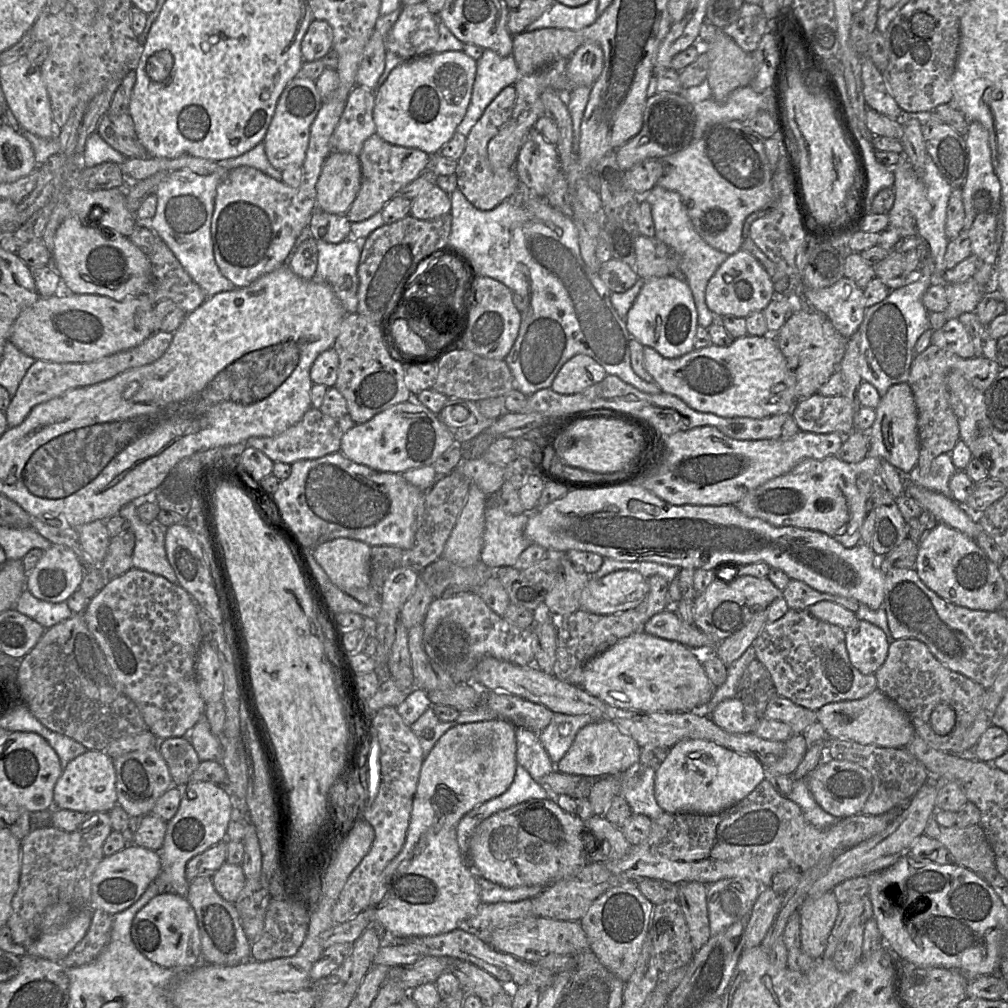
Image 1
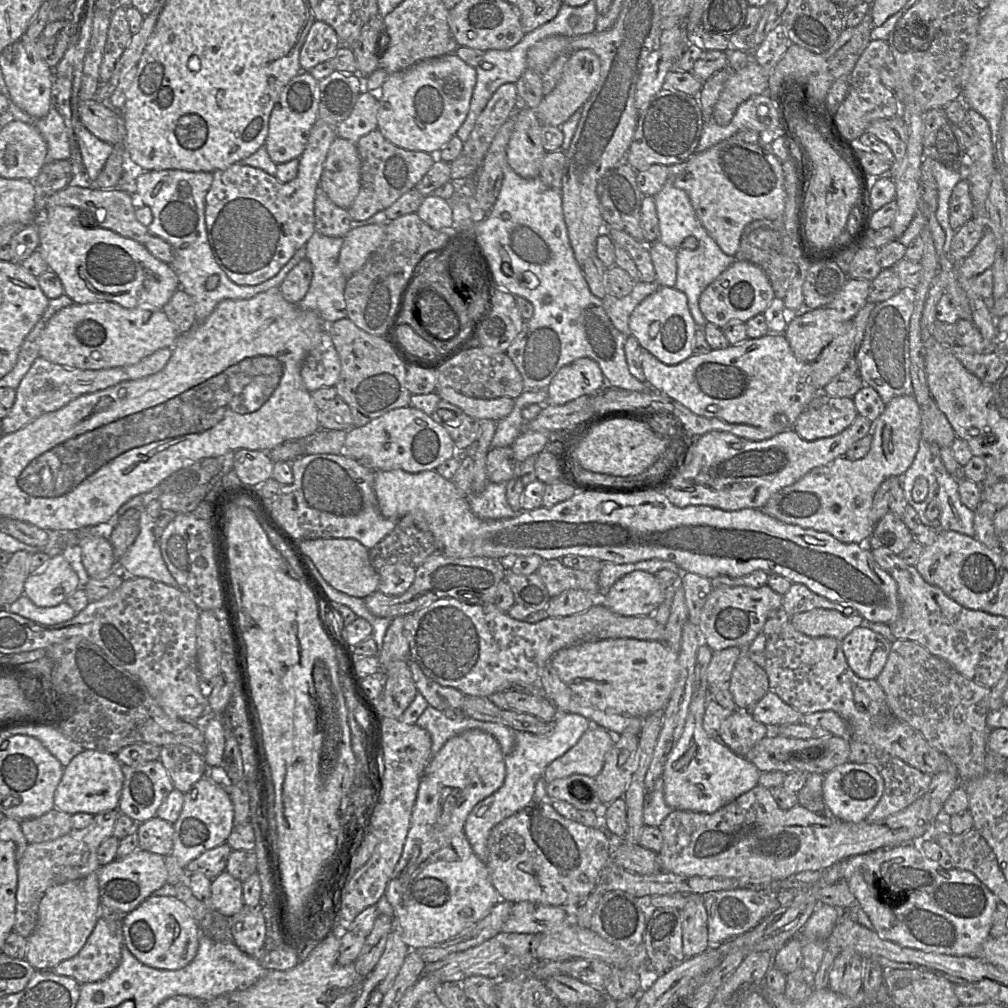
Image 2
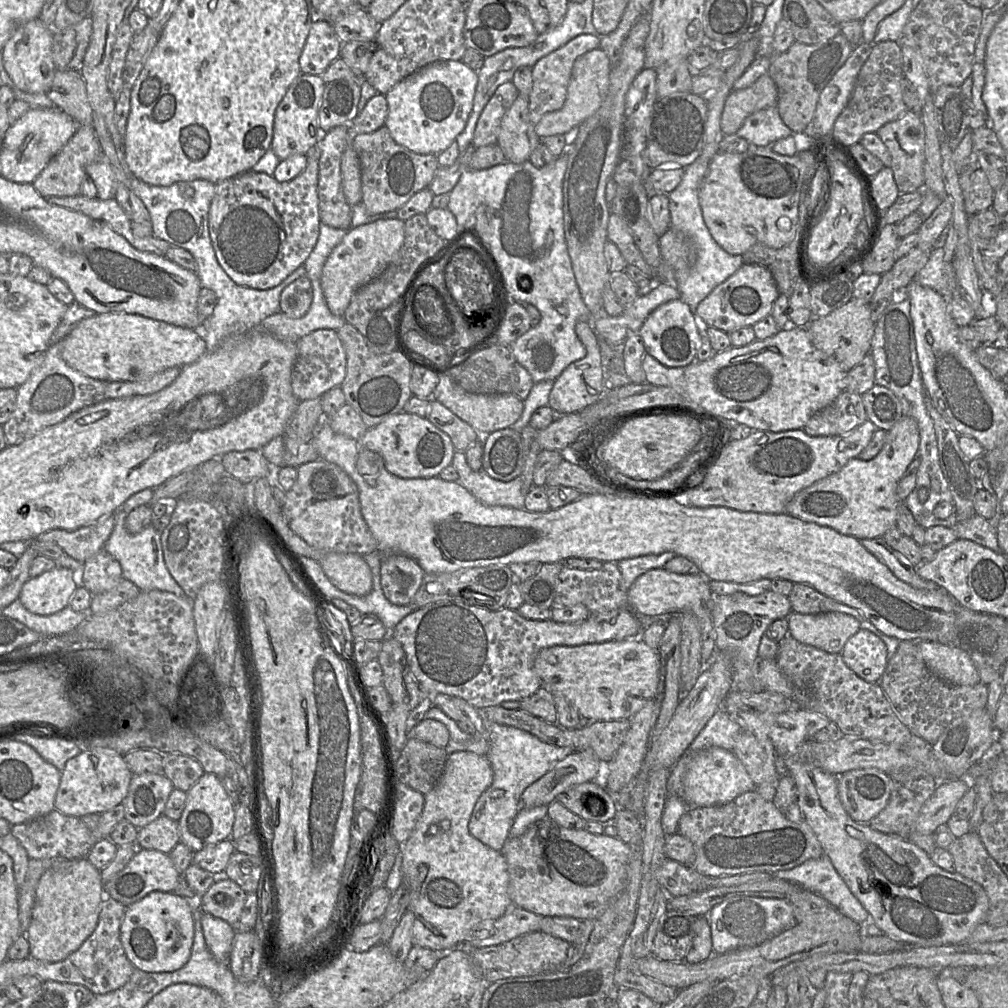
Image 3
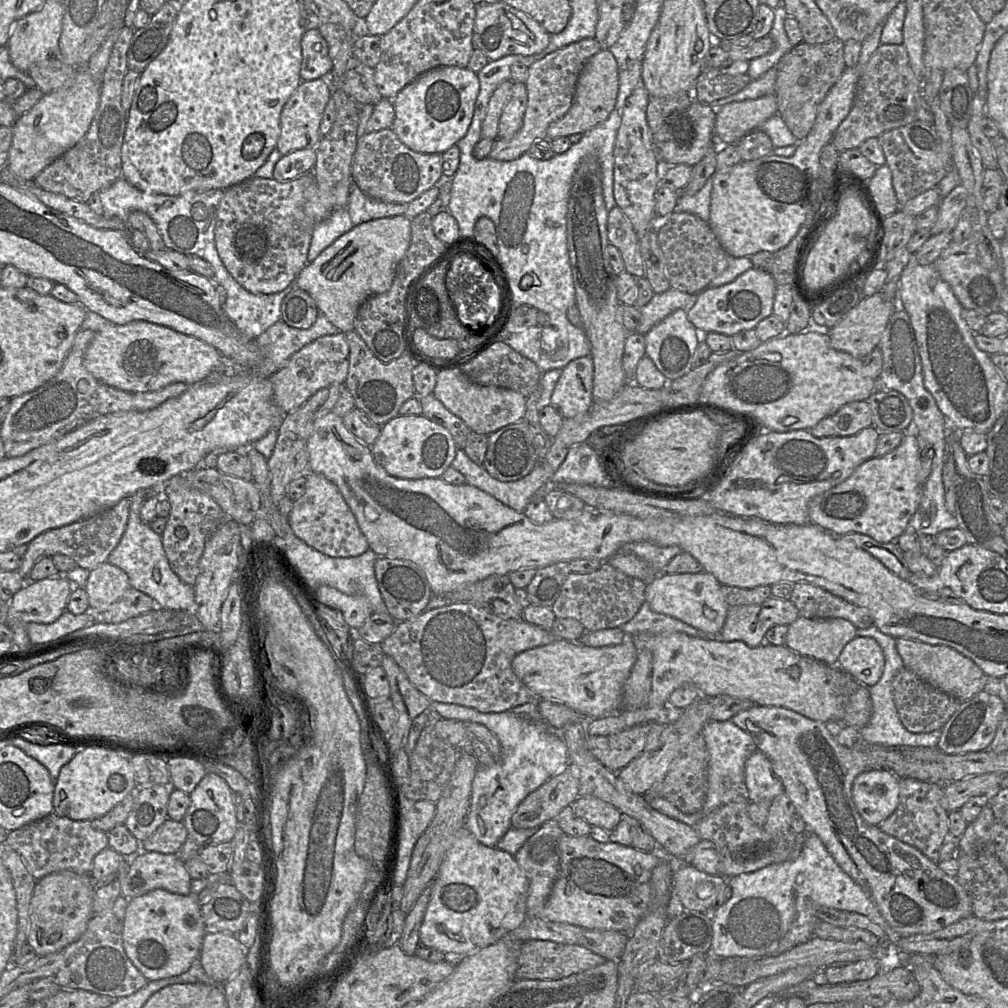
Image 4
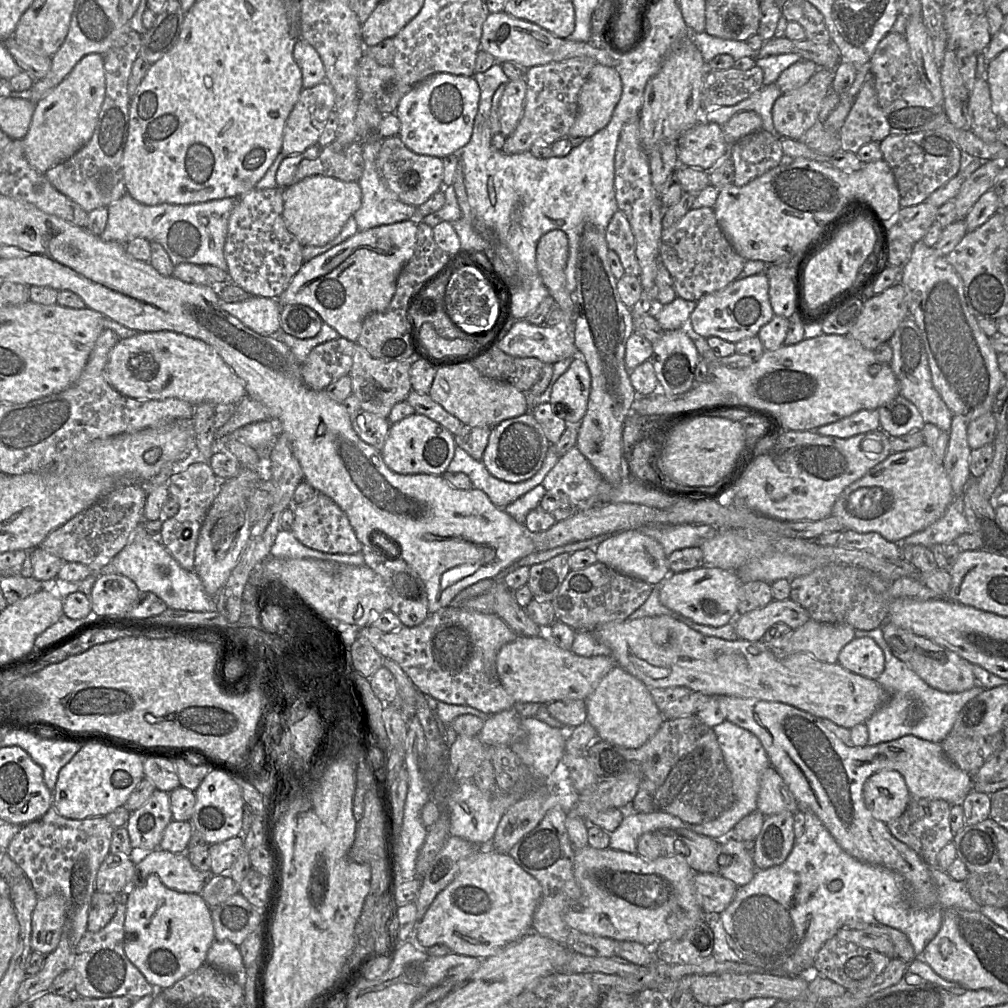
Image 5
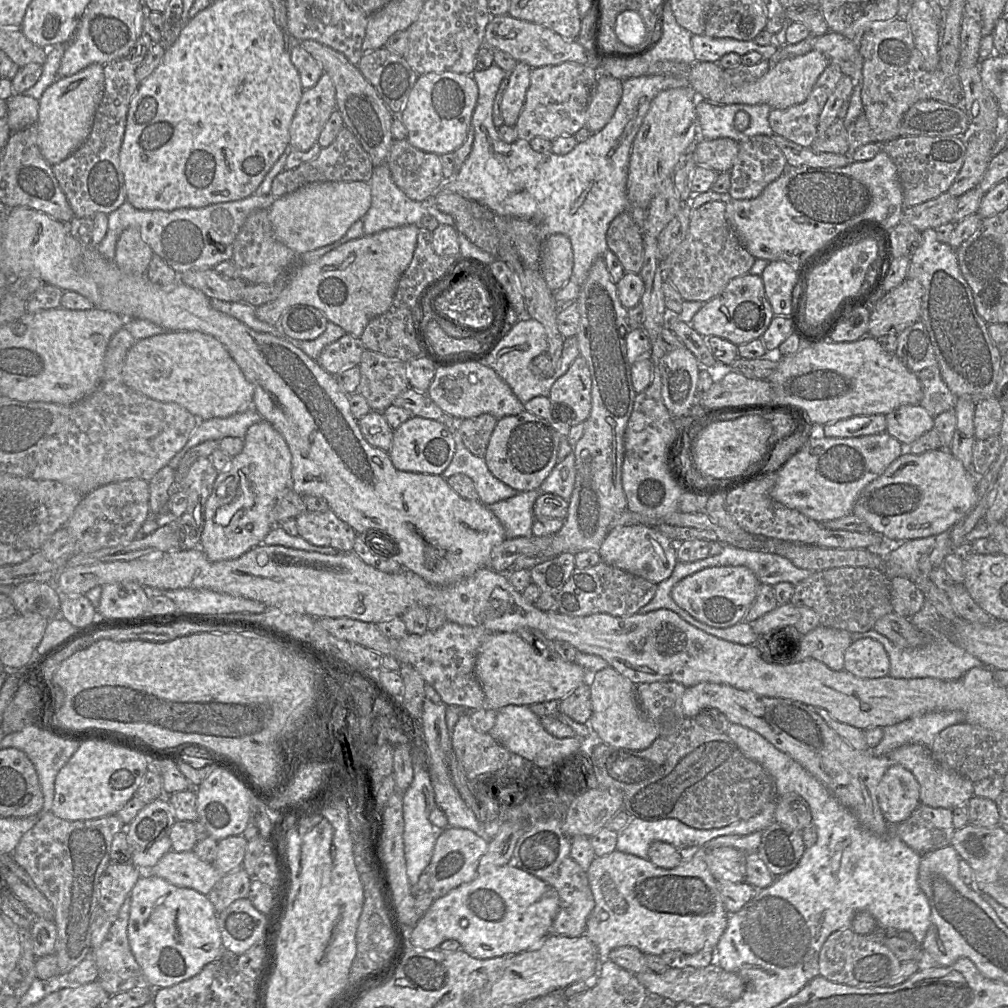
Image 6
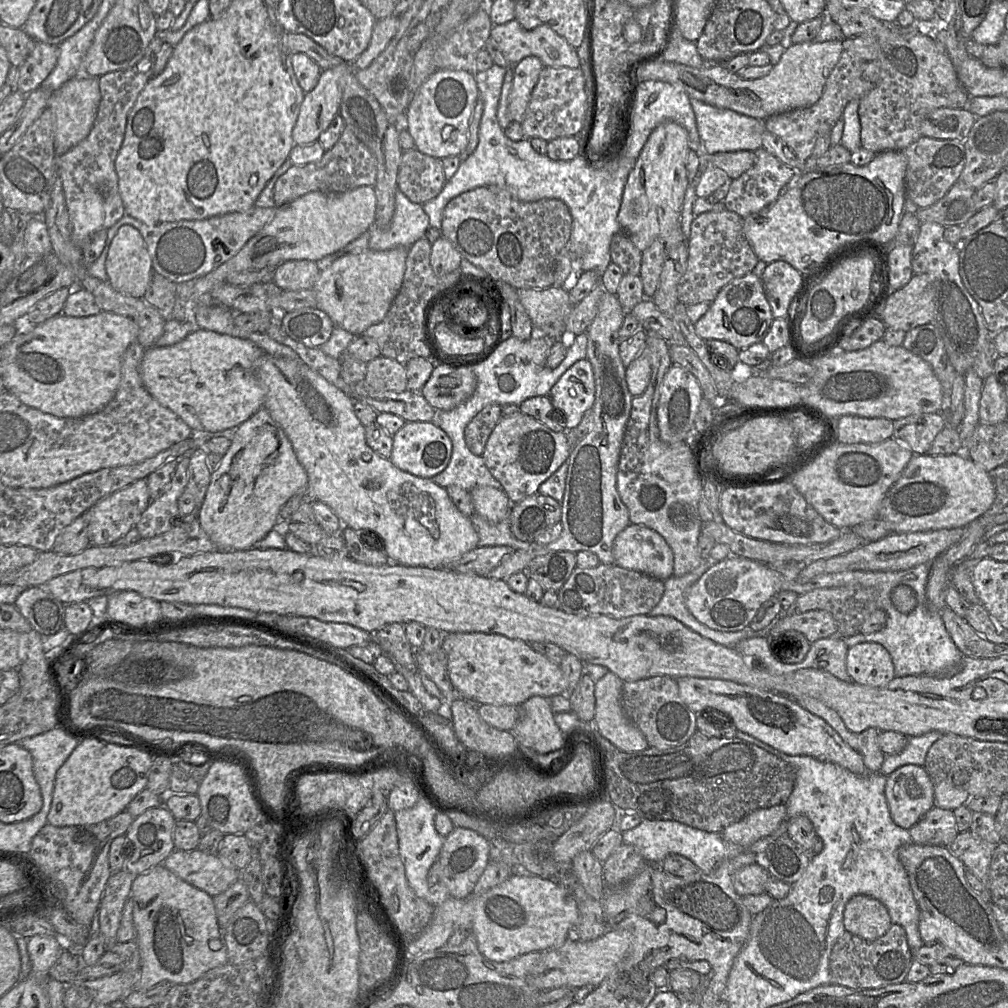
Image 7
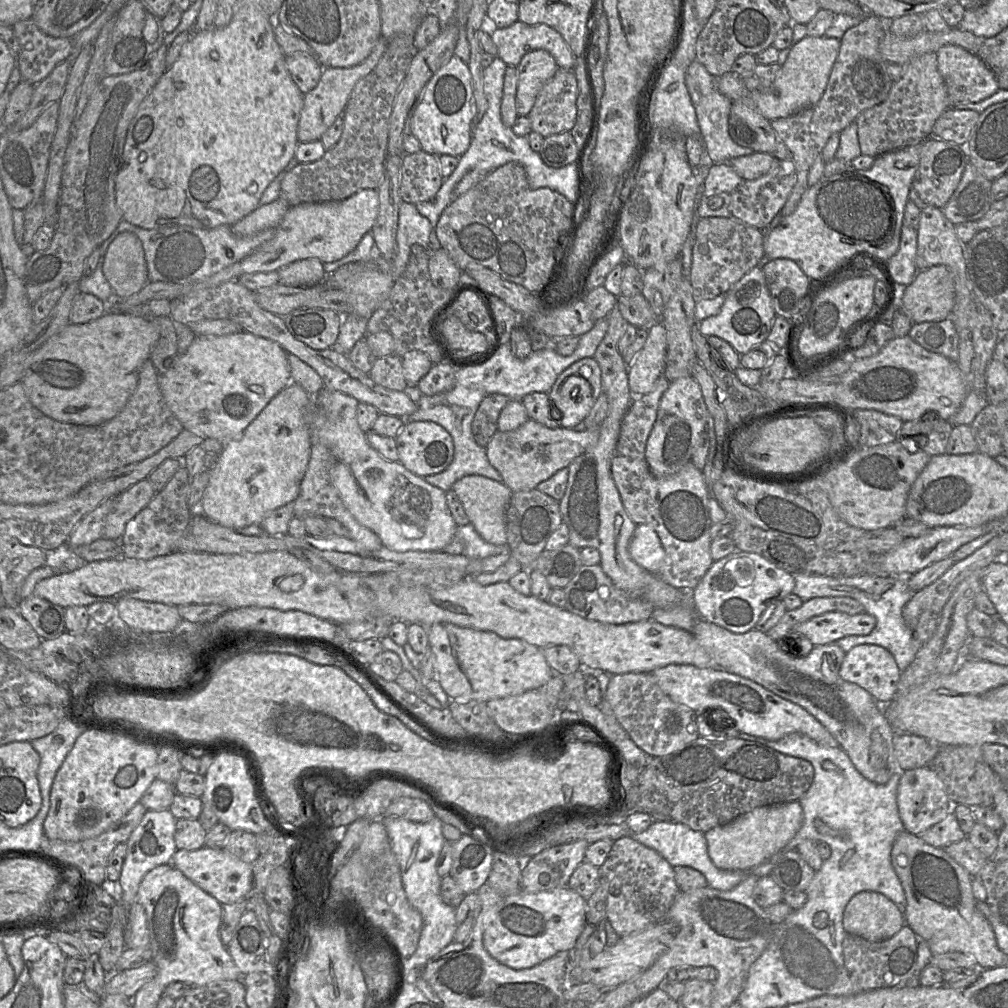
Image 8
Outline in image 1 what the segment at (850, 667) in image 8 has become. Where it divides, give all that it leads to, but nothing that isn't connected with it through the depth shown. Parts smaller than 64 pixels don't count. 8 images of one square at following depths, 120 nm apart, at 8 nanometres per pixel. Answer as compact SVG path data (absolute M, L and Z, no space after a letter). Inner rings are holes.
M857 619L845 630L845 641L850 662L864 675L875 674L888 655L890 642L885 633L878 626L865 620Z

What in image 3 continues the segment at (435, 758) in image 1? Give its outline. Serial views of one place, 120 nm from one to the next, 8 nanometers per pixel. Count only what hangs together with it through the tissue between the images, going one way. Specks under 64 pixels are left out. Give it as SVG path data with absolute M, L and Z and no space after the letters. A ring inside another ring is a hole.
M468 751L448 754L439 782L424 795L424 807L409 838L401 846L403 885L409 890L408 911L414 914L414 946L436 952L450 951L462 944L481 922L495 920L512 905L508 893L508 866L501 851L496 851L474 838L468 823L479 796L491 785L493 771L485 756Z

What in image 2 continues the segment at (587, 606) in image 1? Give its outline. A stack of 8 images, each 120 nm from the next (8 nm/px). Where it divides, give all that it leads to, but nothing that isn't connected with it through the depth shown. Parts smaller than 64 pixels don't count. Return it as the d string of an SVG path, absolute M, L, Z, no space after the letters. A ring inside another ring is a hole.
M645 571L631 572L619 580L617 580L608 591L607 595L603 597L603 603L614 613L622 616L648 616L654 614L657 608L666 599L666 589L663 590L661 584L657 580L654 574L650 574Z

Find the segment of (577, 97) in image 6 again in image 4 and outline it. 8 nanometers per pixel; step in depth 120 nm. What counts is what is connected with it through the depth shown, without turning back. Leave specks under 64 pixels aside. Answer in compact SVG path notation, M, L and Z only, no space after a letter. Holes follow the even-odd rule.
M585 38L559 48L532 63L528 67L525 82L528 100L522 126L511 139L495 139L488 157L498 161L512 161L527 153L535 141L546 139L550 124L561 119L570 109L584 64L600 49L600 44L595 38Z

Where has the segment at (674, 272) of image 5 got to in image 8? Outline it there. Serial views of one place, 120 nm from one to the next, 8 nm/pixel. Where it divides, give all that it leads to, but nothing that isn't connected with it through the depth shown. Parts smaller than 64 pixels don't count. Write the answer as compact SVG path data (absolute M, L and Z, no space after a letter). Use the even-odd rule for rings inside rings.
M735 217L700 218L696 226L689 281L695 303L713 299L738 282L765 255L762 230Z

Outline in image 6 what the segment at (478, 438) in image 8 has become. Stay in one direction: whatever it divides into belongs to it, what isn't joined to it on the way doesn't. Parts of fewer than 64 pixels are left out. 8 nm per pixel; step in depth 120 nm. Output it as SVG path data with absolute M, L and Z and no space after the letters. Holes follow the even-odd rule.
M481 414L459 422L459 434L463 444L473 455L484 457L497 421L491 414Z

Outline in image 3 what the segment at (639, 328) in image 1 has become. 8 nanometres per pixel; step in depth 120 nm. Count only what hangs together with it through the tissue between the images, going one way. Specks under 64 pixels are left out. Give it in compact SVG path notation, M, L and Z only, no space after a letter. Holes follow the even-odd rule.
M676 299L653 310L639 330L646 353L666 367L686 367L696 359L700 335L689 306Z

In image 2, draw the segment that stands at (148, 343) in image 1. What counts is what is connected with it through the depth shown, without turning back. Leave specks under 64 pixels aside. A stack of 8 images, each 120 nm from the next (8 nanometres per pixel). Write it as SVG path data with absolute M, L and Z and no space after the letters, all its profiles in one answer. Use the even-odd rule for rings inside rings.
M161 348L136 364L100 370L68 368L39 356L18 388L9 414L1 420L3 434L14 433L41 415L57 411L81 395L104 390L124 381L138 380L161 371L172 355L172 348Z

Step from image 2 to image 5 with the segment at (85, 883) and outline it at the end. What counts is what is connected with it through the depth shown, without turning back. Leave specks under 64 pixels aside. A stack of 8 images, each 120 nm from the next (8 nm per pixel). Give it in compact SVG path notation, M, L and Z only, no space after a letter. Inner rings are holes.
M60 894L39 898L32 915L32 951L51 953L59 944L65 918L65 901Z

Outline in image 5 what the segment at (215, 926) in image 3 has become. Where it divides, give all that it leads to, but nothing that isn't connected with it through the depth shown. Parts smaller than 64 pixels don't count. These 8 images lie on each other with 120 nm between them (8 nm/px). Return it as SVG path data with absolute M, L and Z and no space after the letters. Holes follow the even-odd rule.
M215 939L207 952L206 963L234 977L244 977L245 985L246 967L239 947L232 942Z

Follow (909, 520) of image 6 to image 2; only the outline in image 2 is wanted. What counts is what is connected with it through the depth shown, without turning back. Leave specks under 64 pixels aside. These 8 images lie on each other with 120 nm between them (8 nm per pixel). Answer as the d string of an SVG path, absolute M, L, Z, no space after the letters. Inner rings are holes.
M899 396L889 402L883 417L876 423L873 443L868 454L860 460L850 460L845 456L816 467L796 483L775 493L761 508L761 511L781 522L798 525L820 532L826 532L843 543L866 544L875 528L871 520L871 509L876 491L889 477L903 475L913 464L922 438L921 408L914 396Z

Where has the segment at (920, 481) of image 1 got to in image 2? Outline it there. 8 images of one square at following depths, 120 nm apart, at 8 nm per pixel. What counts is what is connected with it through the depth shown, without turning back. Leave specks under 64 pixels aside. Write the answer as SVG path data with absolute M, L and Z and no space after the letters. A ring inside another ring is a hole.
M921 438L920 447L913 464L903 475L896 477L899 478L908 504L916 510L923 525L934 527L940 530L955 531L967 536L974 537L975 511L970 510L961 501L958 491L959 482L955 481L947 472L940 456L940 447L937 444L929 443ZM920 477L927 479L929 492L924 501L917 503L913 500L912 490L916 480ZM934 499L938 499L936 506L938 506L940 509L939 521L931 521L926 517L926 510Z

